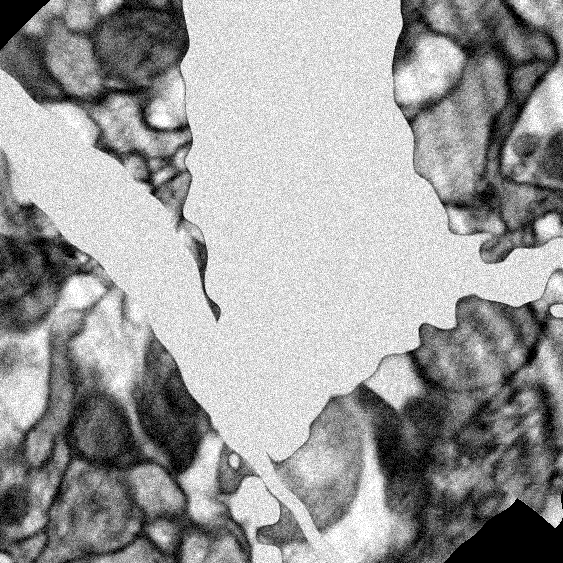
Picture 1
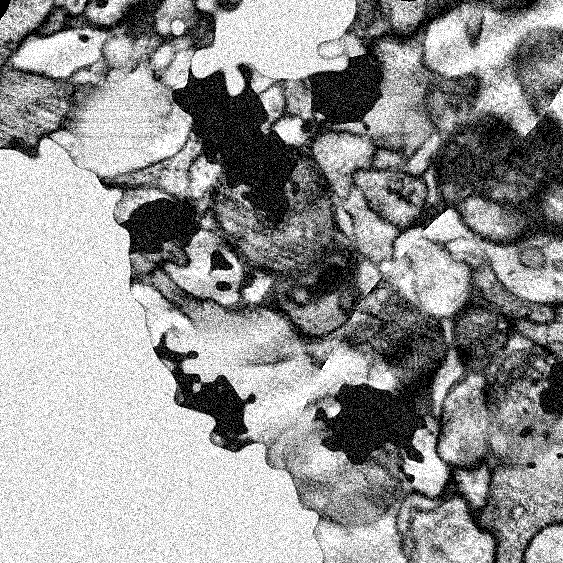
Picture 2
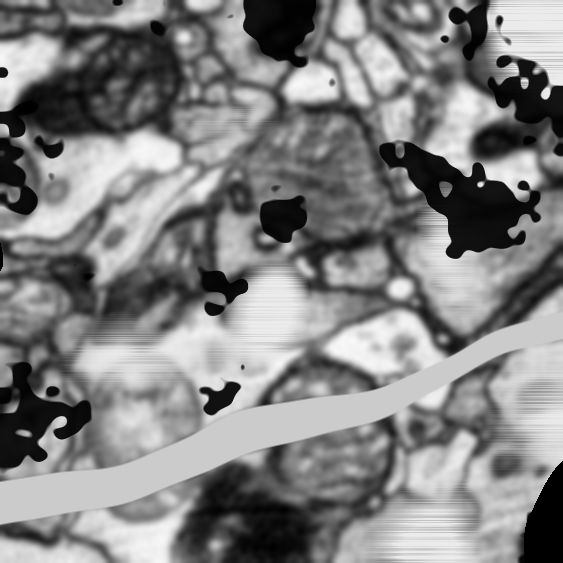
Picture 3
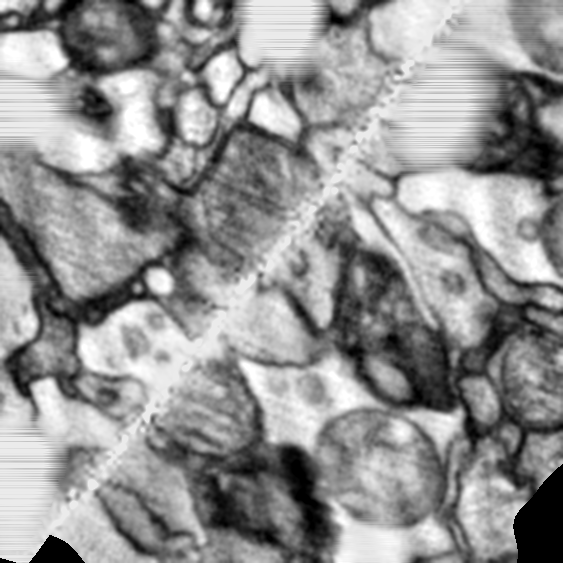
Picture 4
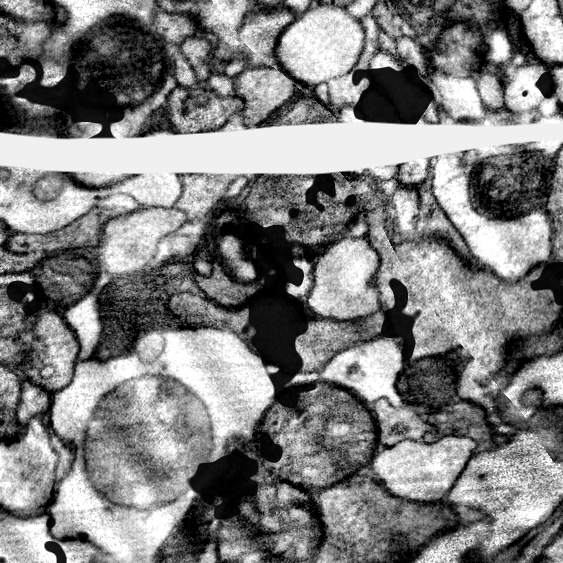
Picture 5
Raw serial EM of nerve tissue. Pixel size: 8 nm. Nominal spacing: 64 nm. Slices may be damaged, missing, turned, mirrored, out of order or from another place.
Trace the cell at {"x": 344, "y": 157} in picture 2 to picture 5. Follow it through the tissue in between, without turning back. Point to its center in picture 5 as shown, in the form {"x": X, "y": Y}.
{"x": 264, "y": 90}

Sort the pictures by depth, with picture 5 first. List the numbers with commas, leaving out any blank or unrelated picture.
5, 2, 1, 3, 4

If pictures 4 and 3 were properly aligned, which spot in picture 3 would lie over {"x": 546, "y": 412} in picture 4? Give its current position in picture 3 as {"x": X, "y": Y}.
{"x": 8, "y": 328}

